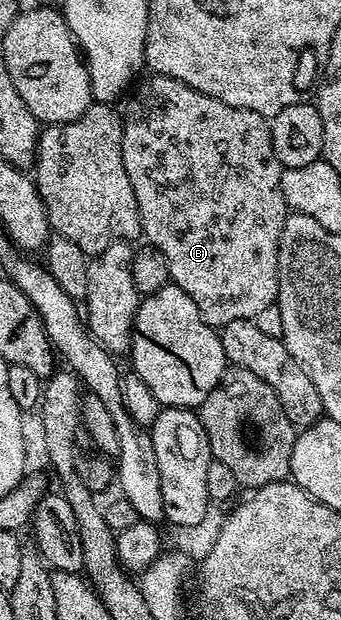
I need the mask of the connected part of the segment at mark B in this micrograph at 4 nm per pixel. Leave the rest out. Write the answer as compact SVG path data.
M154 74L150 76L147 82L139 81L136 89L133 91L134 99L126 106L126 114L121 115L122 120L122 159L124 160L124 168L128 172L128 180L132 180L132 192L136 192L136 204L140 208L140 220L142 221L142 234L145 241L149 245L154 246L160 252L164 252L164 260L168 260L168 272L170 273L170 281L173 285L179 286L184 292L188 292L188 296L192 296L192 304L196 304L196 308L200 308L200 316L204 316L204 320L209 326L221 328L232 324L232 320L253 320L256 316L260 316L260 312L264 312L264 308L275 305L278 300L278 249L280 248L280 232L284 232L284 224L288 207L284 196L282 195L282 171L284 169L282 162L276 156L276 152L272 148L272 136L270 135L270 122L264 116L260 116L251 110L244 108L232 108L232 104L224 104L220 100L216 100L212 96L204 96L204 92L196 92L196 88L188 88L188 84L184 84L180 80L172 80L172 76L164 76L163 74Z

